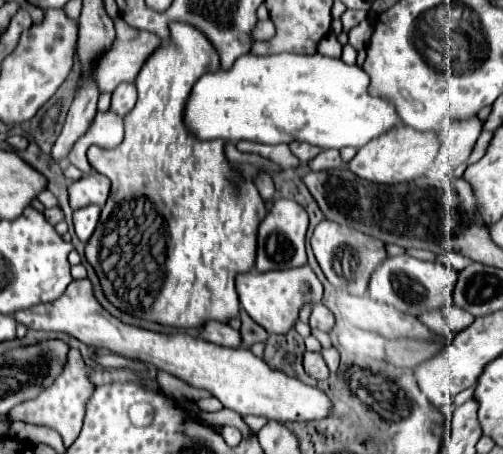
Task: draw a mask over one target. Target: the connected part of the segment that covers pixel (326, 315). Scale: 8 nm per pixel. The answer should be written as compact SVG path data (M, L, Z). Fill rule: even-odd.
M315 303L309 325L311 325L311 327L317 327L317 329L321 329L321 331L329 331L329 329L333 327L333 323L335 323L333 313L331 313L323 303Z

